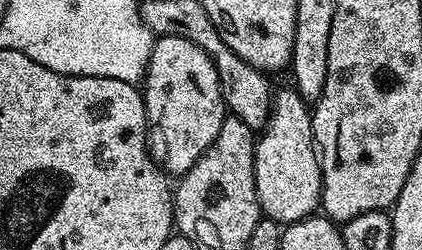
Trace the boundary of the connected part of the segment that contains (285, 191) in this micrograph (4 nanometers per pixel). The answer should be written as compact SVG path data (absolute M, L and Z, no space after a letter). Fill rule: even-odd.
M296 89L276 92L269 119L263 128L265 136L256 140L253 149L255 165L255 189L259 197L262 216L275 222L288 225L306 219L314 214L321 205L321 163L317 159L317 149L313 142L313 116L310 104L302 99Z

